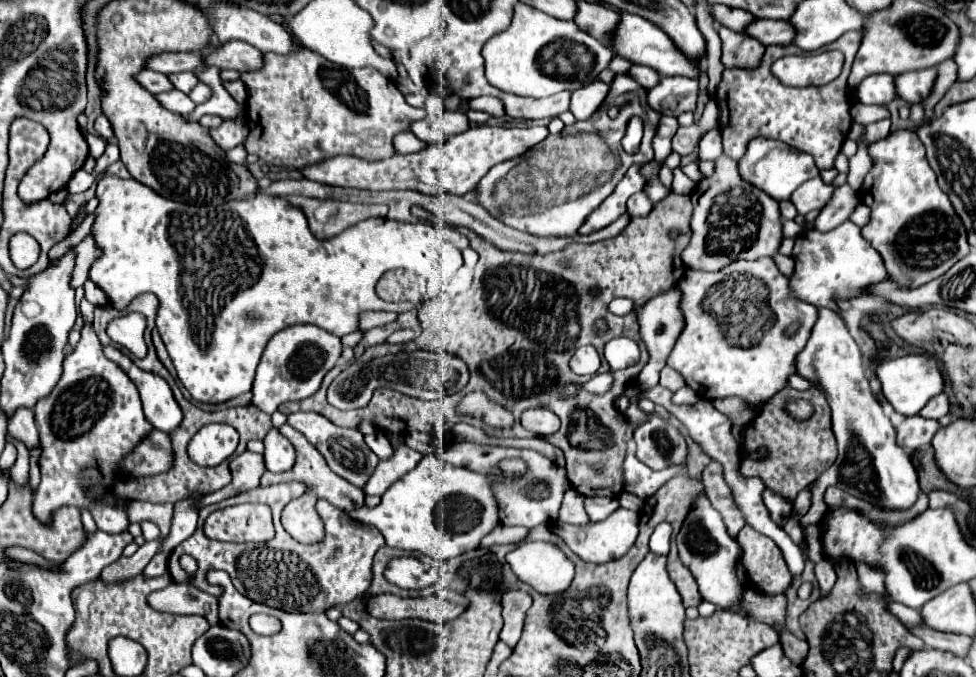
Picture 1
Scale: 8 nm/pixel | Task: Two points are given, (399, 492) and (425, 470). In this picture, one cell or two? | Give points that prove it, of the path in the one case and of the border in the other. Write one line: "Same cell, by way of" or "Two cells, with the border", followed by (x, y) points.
Same cell, by way of (415, 485)

